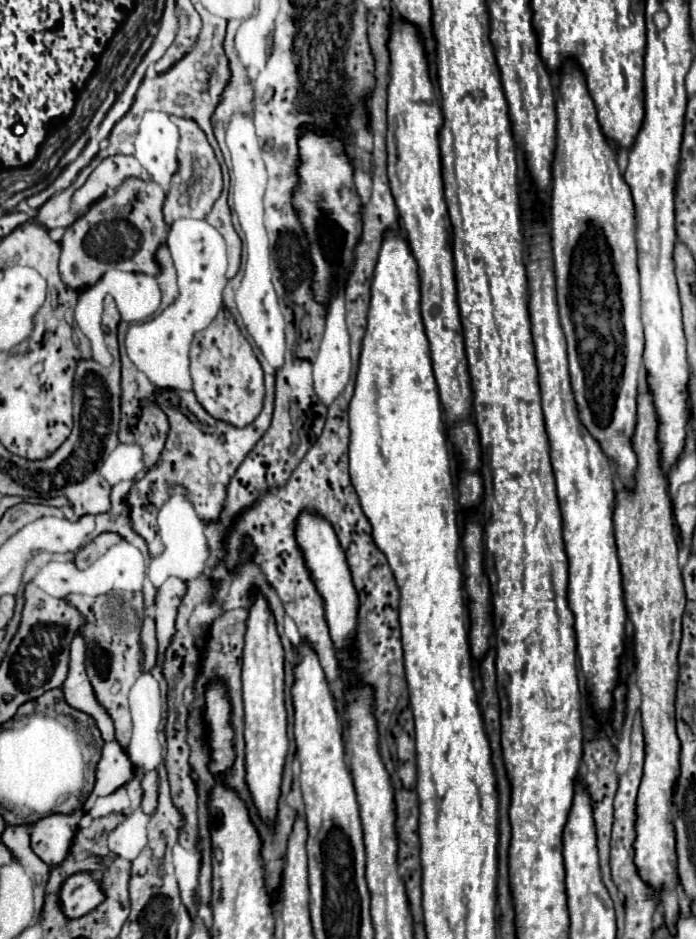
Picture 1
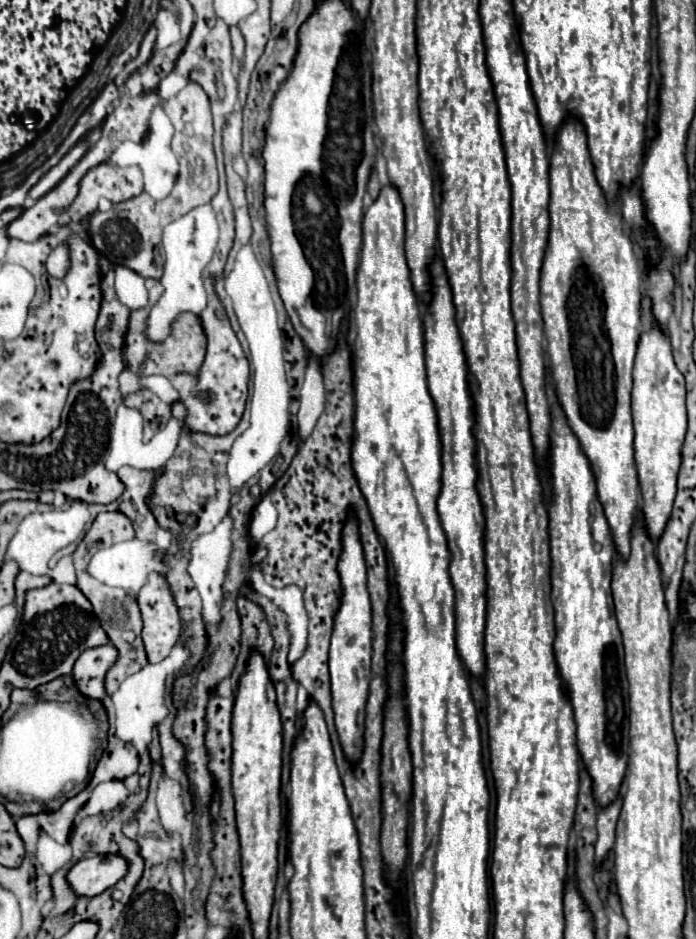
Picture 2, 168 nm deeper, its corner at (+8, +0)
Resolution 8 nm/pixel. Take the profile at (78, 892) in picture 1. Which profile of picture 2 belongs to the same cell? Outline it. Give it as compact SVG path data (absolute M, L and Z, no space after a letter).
M93 856L79 860L67 874L67 882L77 896L99 896L125 876L121 856Z

